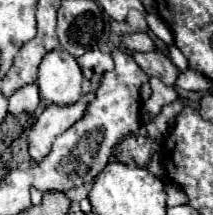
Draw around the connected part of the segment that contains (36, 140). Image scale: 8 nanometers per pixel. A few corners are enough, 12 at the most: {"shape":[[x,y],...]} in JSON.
{"shape":[[94,93],[70,105],[48,105],[28,135],[30,157],[86,115]]}

